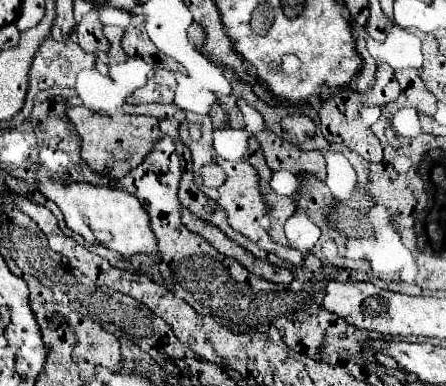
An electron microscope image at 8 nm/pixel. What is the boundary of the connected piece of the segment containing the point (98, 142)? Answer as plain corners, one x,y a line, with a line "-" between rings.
69,107
67,117
73,121
77,133
83,139
81,157
93,171
105,173
113,179
121,179
133,167
141,165
147,153
153,149
155,141
159,141
159,121
155,117
145,115
101,115
87,107

